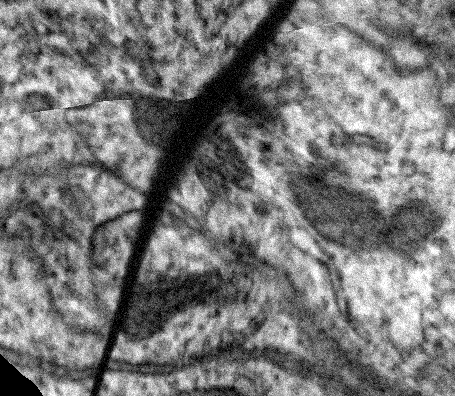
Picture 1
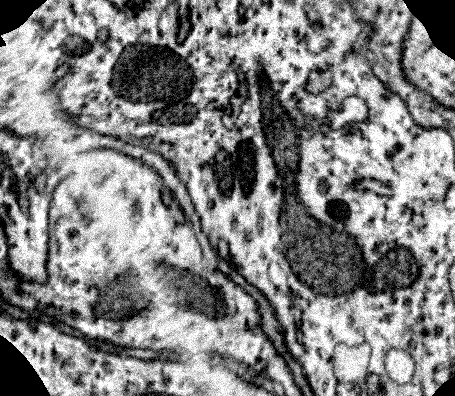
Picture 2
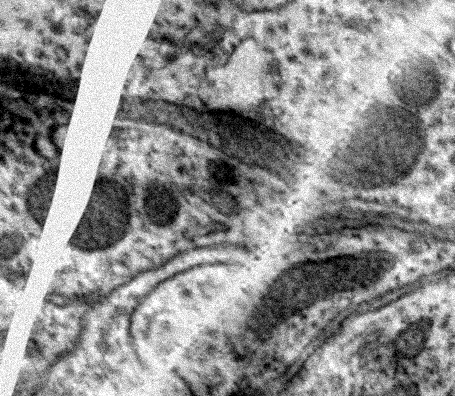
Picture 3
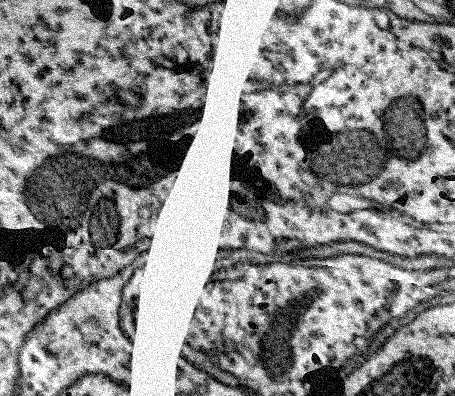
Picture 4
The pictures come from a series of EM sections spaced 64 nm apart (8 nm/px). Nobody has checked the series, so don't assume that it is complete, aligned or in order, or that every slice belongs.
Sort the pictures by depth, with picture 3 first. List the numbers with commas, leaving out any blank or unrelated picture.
3, 2, 1, 4

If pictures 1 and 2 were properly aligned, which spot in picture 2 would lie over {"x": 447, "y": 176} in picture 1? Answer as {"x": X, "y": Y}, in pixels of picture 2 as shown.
{"x": 438, "y": 233}

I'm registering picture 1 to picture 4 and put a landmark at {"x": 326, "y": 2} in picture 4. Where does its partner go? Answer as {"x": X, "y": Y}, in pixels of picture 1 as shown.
{"x": 423, "y": 86}

